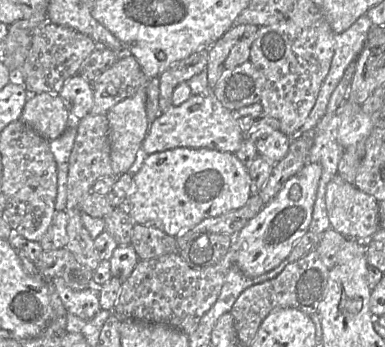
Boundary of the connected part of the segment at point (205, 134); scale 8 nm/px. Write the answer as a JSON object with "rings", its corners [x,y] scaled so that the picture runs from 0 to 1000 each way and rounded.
{"rings":[[[551,268],[499,274],[486,291],[465,305],[447,305],[390,354],[369,424],[335,487],[335,501],[351,504],[369,481],[379,447],[403,438],[488,424],[540,427],[610,444],[631,401],[618,343],[608,337],[605,320],[584,311]]]}

